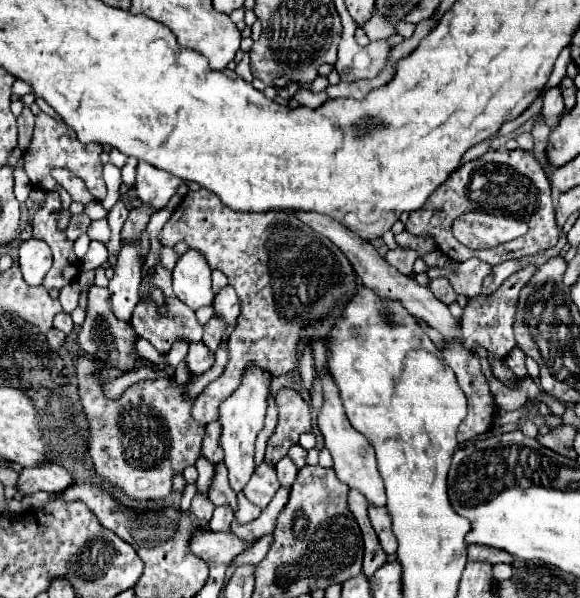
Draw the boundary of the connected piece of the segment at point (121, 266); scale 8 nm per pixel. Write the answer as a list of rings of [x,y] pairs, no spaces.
[[[146,231],[136,239],[122,243],[118,263],[114,265],[114,277],[110,279],[108,285],[112,295],[114,315],[122,321],[130,321],[132,311],[140,301],[138,287],[142,281],[142,263],[148,257],[148,251],[150,251],[150,241]]]

